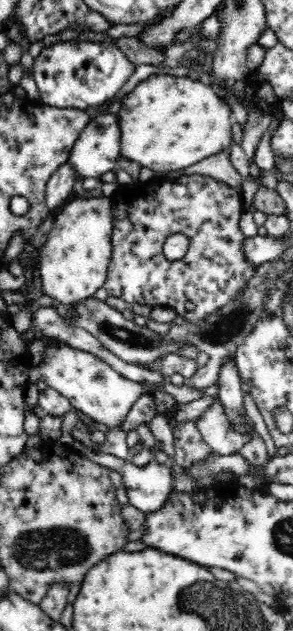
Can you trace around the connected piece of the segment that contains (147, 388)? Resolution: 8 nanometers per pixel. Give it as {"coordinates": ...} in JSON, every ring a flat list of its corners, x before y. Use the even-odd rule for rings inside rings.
{"coordinates":[[45,336,41,338,45,345,45,356,41,364,40,373,47,386,60,392,70,401,71,407,80,417,90,424,105,426,113,432,123,426,133,405,137,402,141,394,154,395,157,392,166,392,177,399,177,403,189,403,199,400,201,390,187,389,185,385,175,386,170,379,165,379,162,383,151,383,151,381,133,381,121,376,115,369,106,362,99,360,91,353,77,351,72,347,47,347]]}

